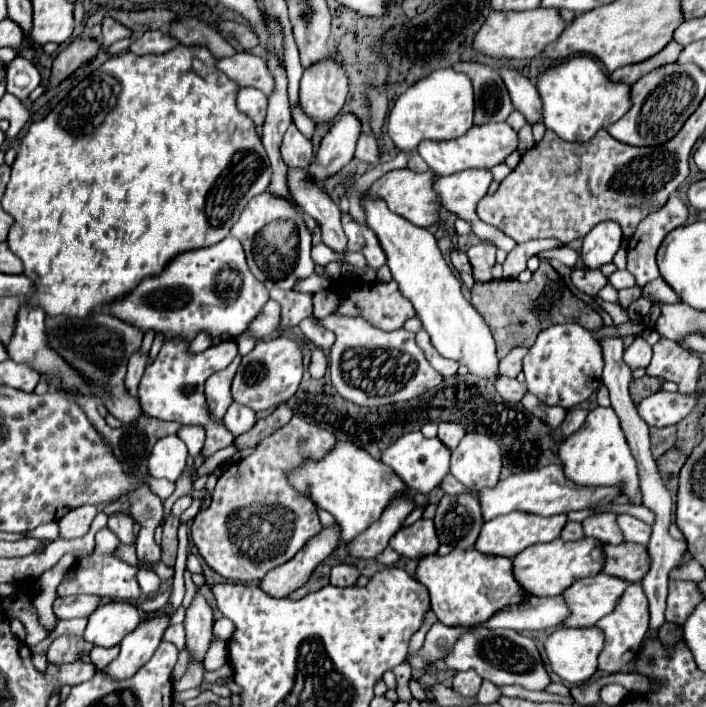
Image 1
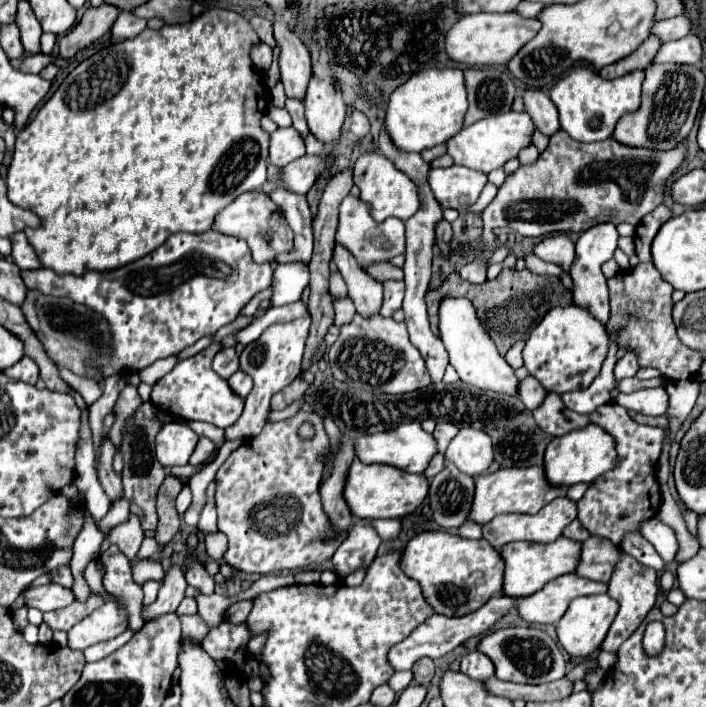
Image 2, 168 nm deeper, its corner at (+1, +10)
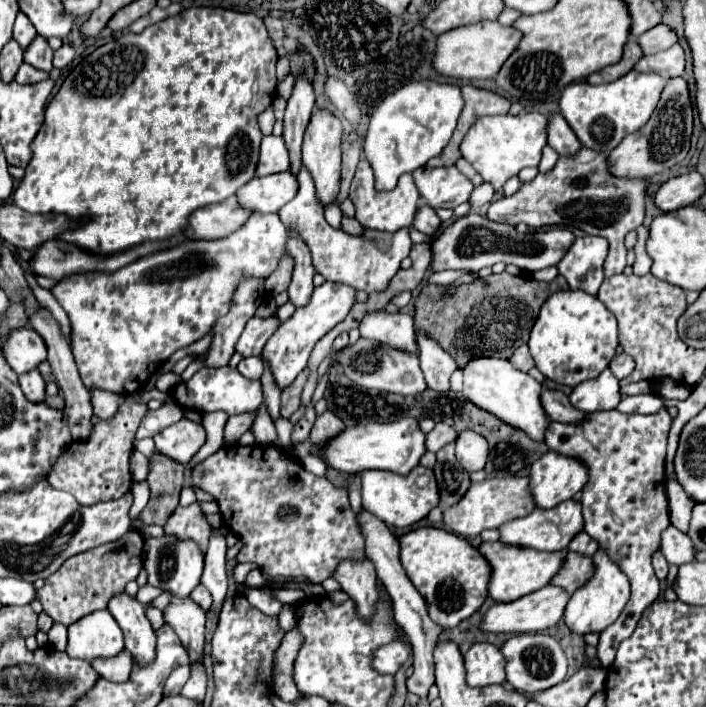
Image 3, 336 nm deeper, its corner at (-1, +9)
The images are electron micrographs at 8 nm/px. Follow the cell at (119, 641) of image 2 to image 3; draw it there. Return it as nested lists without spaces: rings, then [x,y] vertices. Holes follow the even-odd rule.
[[[127,649],[119,651],[115,657],[95,657],[91,665],[99,675],[109,677],[109,681],[127,681],[131,669],[131,653]]]

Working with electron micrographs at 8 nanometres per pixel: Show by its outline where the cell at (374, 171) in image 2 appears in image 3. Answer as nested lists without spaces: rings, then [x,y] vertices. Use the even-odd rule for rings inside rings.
[[[363,157],[357,165],[357,173],[351,181],[351,193],[349,197],[353,199],[355,203],[355,219],[367,227],[367,229],[379,229],[379,231],[397,231],[401,227],[411,227],[413,225],[413,219],[415,219],[415,213],[417,213],[417,203],[421,199],[417,187],[415,187],[415,181],[411,177],[411,173],[403,173],[399,177],[399,183],[393,191],[377,191],[375,189],[375,177],[373,177],[373,169],[369,165],[369,161]]]

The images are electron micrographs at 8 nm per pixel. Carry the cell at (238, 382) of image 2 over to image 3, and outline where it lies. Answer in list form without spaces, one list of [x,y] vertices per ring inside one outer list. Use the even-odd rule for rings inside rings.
[[[245,357],[241,363],[239,363],[239,373],[251,381],[257,381],[261,379],[263,375],[263,363],[259,357]]]

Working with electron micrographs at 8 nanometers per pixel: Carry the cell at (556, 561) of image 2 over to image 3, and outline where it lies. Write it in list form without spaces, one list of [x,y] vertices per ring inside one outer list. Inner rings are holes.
[[[499,541],[497,543],[481,543],[479,551],[491,563],[491,569],[493,569],[491,581],[489,581],[489,595],[501,603],[519,599],[523,595],[529,595],[529,593],[549,585],[551,577],[561,569],[561,565],[565,563],[565,555],[569,553],[569,549],[553,551],[553,553],[541,553],[537,549],[503,545]]]

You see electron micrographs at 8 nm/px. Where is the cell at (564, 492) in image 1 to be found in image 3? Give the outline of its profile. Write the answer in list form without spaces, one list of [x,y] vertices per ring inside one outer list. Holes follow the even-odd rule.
[[[489,477],[481,483],[471,483],[469,493],[465,493],[465,497],[453,505],[453,509],[443,511],[443,521],[449,531],[471,537],[479,535],[483,529],[497,529],[511,519],[527,517],[533,509],[535,501],[529,493],[529,477]]]

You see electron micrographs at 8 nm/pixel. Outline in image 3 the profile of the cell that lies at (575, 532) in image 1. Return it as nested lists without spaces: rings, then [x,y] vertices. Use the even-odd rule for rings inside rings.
[[[585,531],[577,533],[577,535],[573,537],[573,541],[569,543],[569,551],[577,551],[577,553],[585,553],[585,555],[595,555],[597,549],[599,549],[597,541],[591,539]]]

